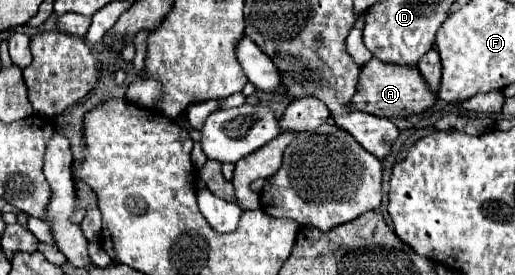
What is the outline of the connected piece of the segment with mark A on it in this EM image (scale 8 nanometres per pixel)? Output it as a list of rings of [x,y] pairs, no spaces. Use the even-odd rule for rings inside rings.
[[[373,57],[367,65],[361,67],[359,73],[359,83],[357,83],[357,93],[351,99],[349,109],[365,111],[375,117],[409,117],[409,115],[419,115],[433,107],[437,101],[437,95],[431,93],[429,85],[423,81],[423,75],[417,71],[417,67],[393,65],[393,63],[383,63],[377,57]]]

